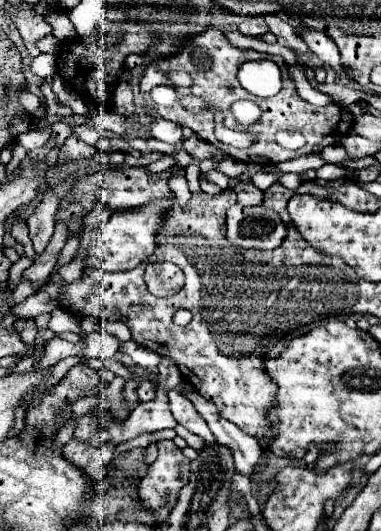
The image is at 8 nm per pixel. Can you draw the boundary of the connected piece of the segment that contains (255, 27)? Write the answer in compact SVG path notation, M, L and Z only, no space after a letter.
M259 16L259 18L249 18L243 24L239 24L239 32L247 36L263 36L265 32L269 32L269 28L265 24L265 18Z

